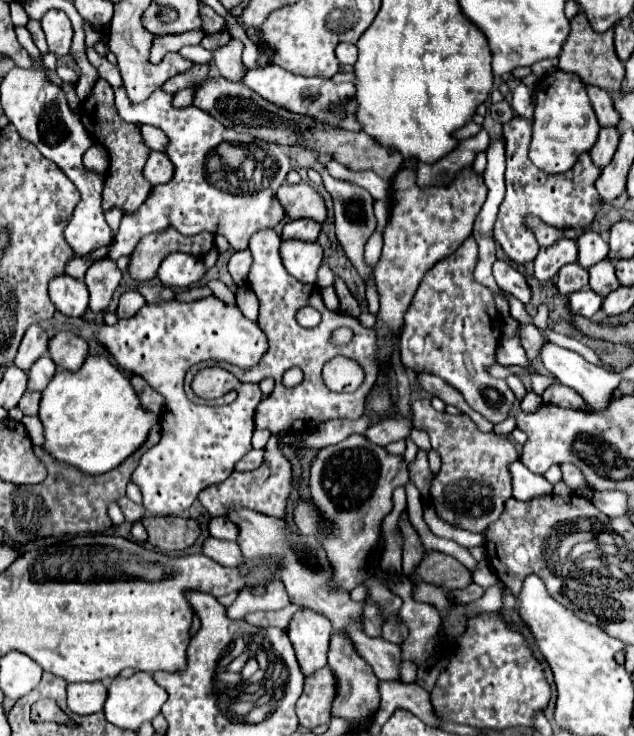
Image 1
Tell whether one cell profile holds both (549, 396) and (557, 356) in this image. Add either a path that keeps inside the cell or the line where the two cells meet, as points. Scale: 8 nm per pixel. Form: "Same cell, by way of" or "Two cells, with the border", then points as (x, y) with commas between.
Two cells, with the border (556, 380), (560, 381), (564, 386), (569, 386), (576, 390), (585, 400), (585, 403), (588, 404), (589, 410)

